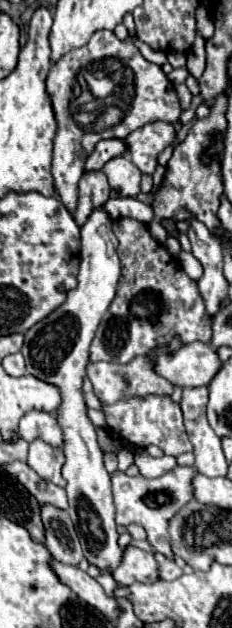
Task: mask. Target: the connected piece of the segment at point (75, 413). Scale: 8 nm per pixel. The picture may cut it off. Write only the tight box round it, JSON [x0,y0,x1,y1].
[20,207,122,569]

